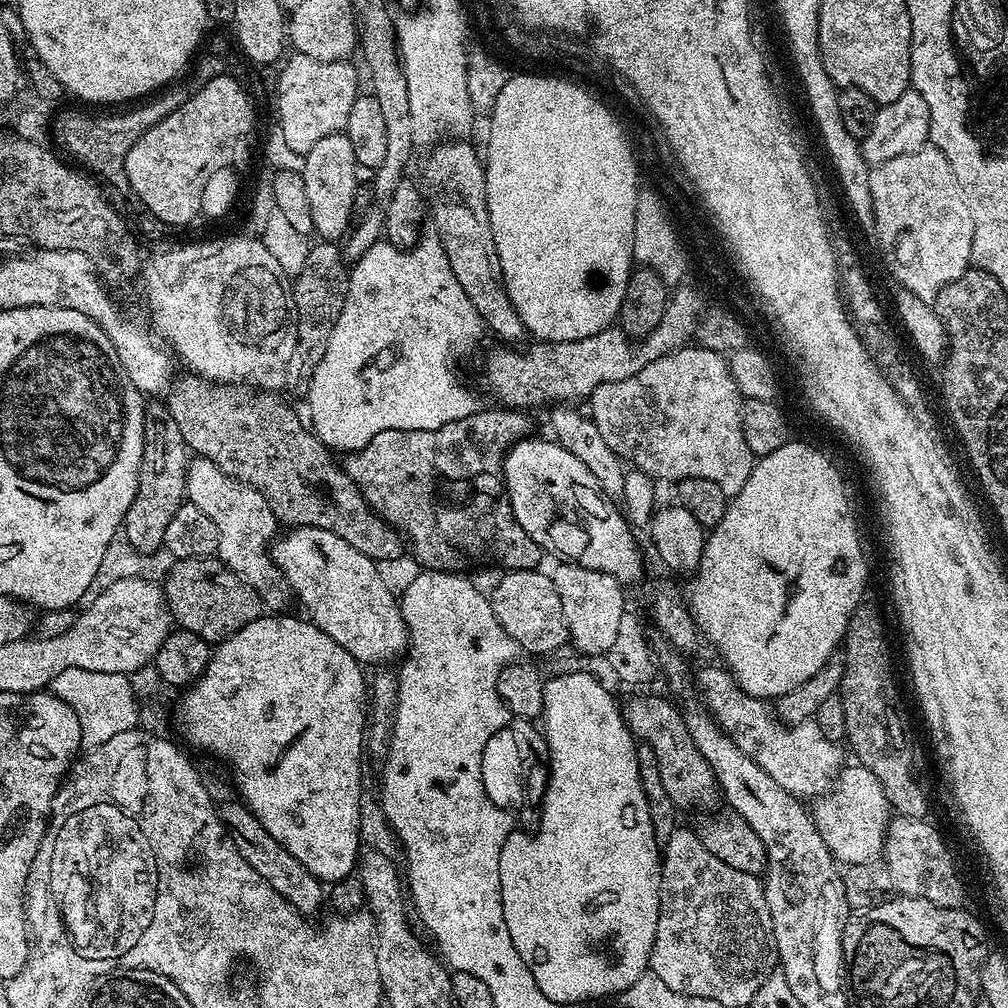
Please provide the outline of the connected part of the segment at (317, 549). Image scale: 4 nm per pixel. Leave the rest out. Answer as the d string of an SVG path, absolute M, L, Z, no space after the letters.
M297 527L295 530L288 530L288 533L281 535L279 539L271 545L270 555L272 563L280 569L285 584L289 589L300 599L300 604L305 608L307 619L311 620L313 624L319 626L324 633L330 638L334 638L334 642L338 642L338 646L342 646L348 653L351 654L355 660L359 660L361 665L369 666L368 664L380 664L376 666L384 666L387 660L392 660L395 656L403 657L407 653L410 645L408 643L408 627L400 613L400 605L398 603L397 593L392 593L388 589L388 584L384 581L384 576L379 572L377 561L366 558L366 554L362 554L362 550L354 550L354 546L350 546L350 542L346 542L346 538L338 538L338 534L334 534L330 530L322 530L321 528L301 528Z

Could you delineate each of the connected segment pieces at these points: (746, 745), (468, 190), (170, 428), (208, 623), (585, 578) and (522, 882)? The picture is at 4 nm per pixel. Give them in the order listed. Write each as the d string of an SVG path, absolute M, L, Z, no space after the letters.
M723 666L701 670L700 680L698 676L698 692L708 711L711 712L712 719L735 742L738 750L742 750L742 754L746 754L751 760L758 762L758 766L762 766L762 770L766 770L766 774L770 774L770 778L774 778L774 782L778 782L778 786L782 786L782 790L786 790L797 798L805 798L804 796L819 798L833 787L842 767L842 761L840 761L841 745L835 740L826 738L826 734L822 734L822 730L818 730L816 723L809 722L791 726L781 724L776 719L773 709L757 696L746 694L746 690L742 690L738 686L732 673Z
M436 146L431 149L428 156L428 165L424 168L424 180L428 183L426 187L426 204L430 209L430 224L440 240L442 250L450 262L450 270L454 270L454 278L458 278L458 286L474 302L474 310L484 320L485 329L493 332L500 342L516 342L526 336L526 329L518 310L508 297L508 291L504 285L502 274L502 262L498 262L498 246L494 242L494 234L490 230L490 214L486 202L486 182L484 181L484 164L476 157L472 148L440 148Z
M149 403L144 410L144 449L138 490L134 494L134 502L130 502L130 510L126 510L122 525L130 546L141 557L148 558L151 552L159 553L163 549L166 526L170 526L170 518L178 514L186 500L184 486L189 463L190 449L182 438L182 430L178 430L178 422L174 422L163 403Z
M186 558L175 561L171 566L173 568L169 570L168 577L162 580L164 601L168 604L168 610L179 627L198 634L204 640L219 642L230 638L235 632L242 630L242 626L257 620L265 611L260 595L241 576L235 576L218 558Z
M567 562L561 565L557 572L551 573L551 578L558 590L558 598L562 598L562 614L566 618L571 647L576 647L588 656L603 657L611 650L626 611L625 589L620 581L610 574L586 570L582 566Z
M564 672L561 676L549 675L545 679L542 731L548 740L551 765L548 770L548 788L539 808L539 825L533 832L513 830L506 838L502 854L498 858L498 882L502 894L502 914L506 914L506 930L510 930L514 950L518 950L530 974L534 974L538 990L542 990L542 994L546 994L550 1002L562 1002L565 1006L572 1006L582 1003L583 1000L600 1000L603 996L616 998L634 985L634 982L642 977L643 972L650 968L660 913L662 848L654 838L654 826L650 822L650 810L646 794L642 790L642 778L638 774L638 744L626 726L621 705L616 705L616 700L608 693L607 686L588 672Z

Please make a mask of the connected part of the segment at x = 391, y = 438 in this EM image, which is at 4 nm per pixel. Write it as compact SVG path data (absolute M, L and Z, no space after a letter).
M495 406L490 412L481 410L470 414L466 418L458 418L458 422L450 422L446 426L438 426L438 430L382 430L378 434L374 434L374 438L370 438L370 442L366 442L366 446L362 446L362 450L347 453L346 459L343 461L342 467L345 474L356 483L358 489L364 496L368 507L378 516L384 517L396 530L402 533L409 541L413 540L410 548L416 551L416 556L425 564L425 569L432 570L437 565L444 566L451 552L465 552L468 556L481 556L484 560L493 560L496 564L501 564L501 569L515 570L518 568L539 569L540 556L542 549L539 548L534 541L526 534L526 530L522 530L522 526L518 526L518 522L512 513L512 507L508 505L506 493L504 490L504 455L509 448L518 440L525 439L529 435L528 432L532 428L532 424L527 420L525 413L520 410L513 410L507 406Z

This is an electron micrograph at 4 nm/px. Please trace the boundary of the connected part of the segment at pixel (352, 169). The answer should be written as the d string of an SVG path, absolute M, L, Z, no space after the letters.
M336 132L333 136L322 138L322 142L316 143L310 151L303 153L302 160L304 160L302 177L307 201L310 202L315 235L324 242L339 241L349 231L354 220L352 207L358 204L358 185L356 186L358 165L354 158L354 146L350 146L347 134Z

